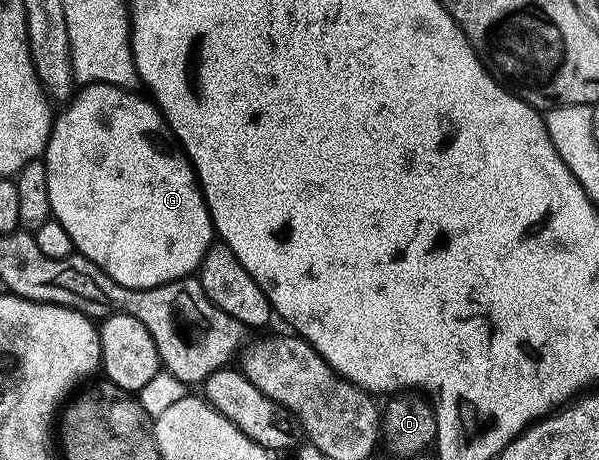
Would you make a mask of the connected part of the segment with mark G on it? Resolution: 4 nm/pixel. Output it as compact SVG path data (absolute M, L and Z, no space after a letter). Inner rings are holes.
M84 85L71 96L69 101L61 106L61 109L62 114L59 117L57 114L53 118L50 138L44 154L46 174L48 175L48 203L53 220L58 221L60 227L64 227L64 231L68 231L68 235L72 235L75 250L85 250L90 255L98 255L94 253L102 252L110 253L110 257L98 255L93 260L96 267L100 267L105 273L109 273L112 279L116 279L116 283L120 283L124 287L147 289L175 281L181 277L191 276L201 266L204 255L209 251L216 234L210 212L206 206L206 200L202 198L202 188L197 183L190 160L187 159L186 152L182 150L178 140L174 138L174 133L168 127L168 123L157 105L149 96L138 91L121 89L115 85Z

